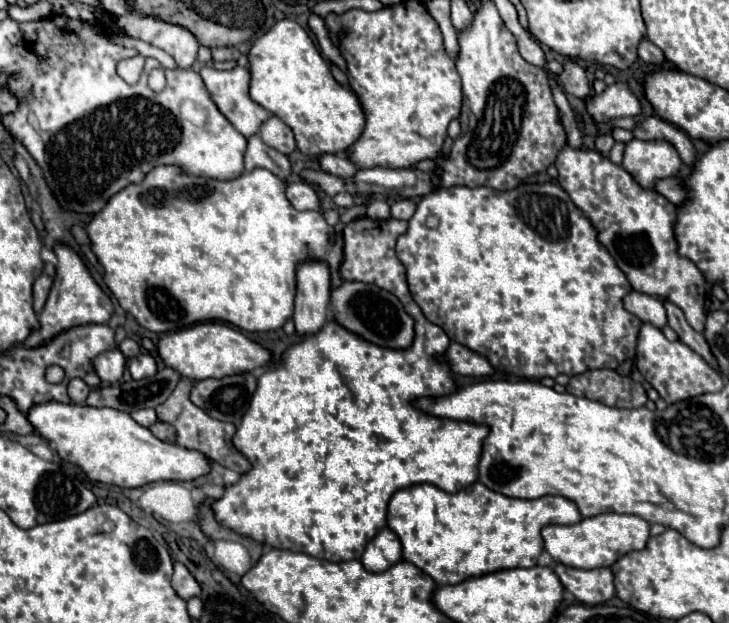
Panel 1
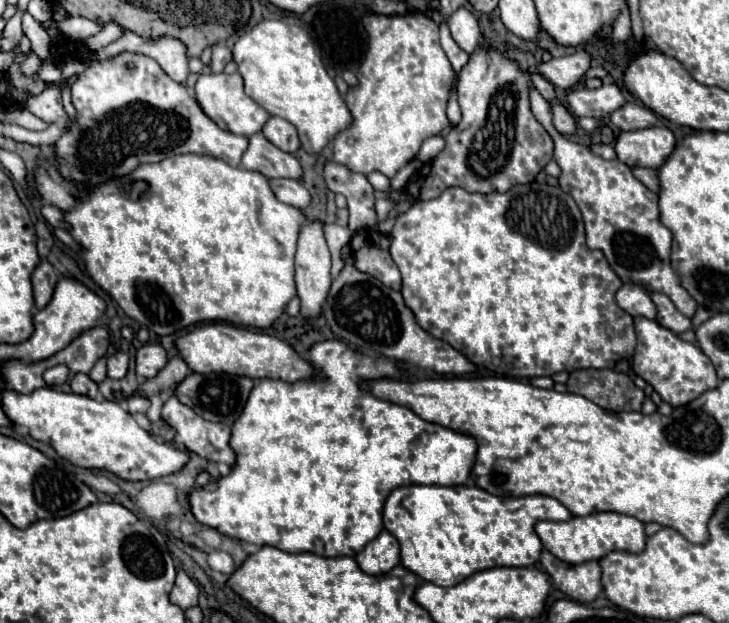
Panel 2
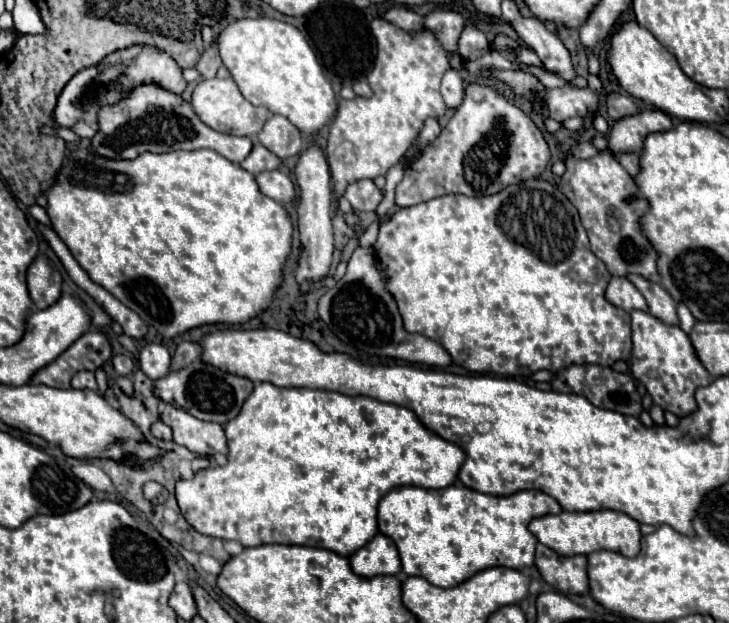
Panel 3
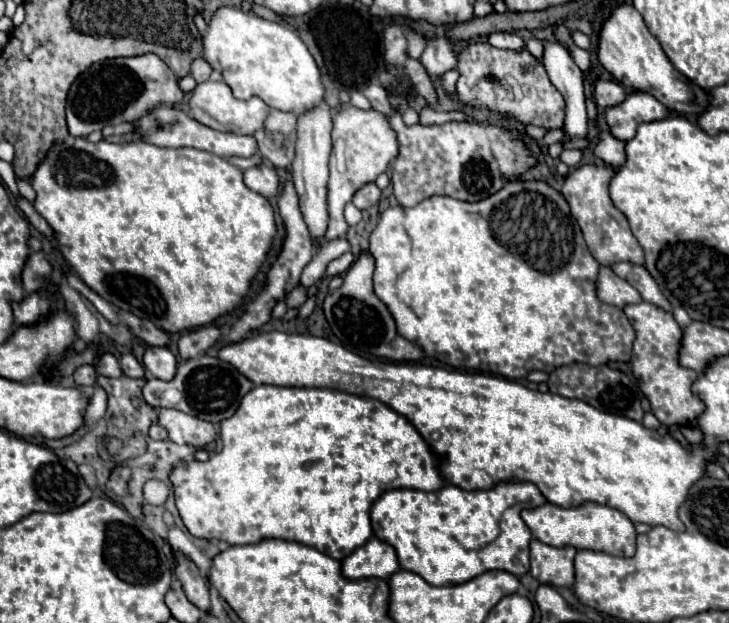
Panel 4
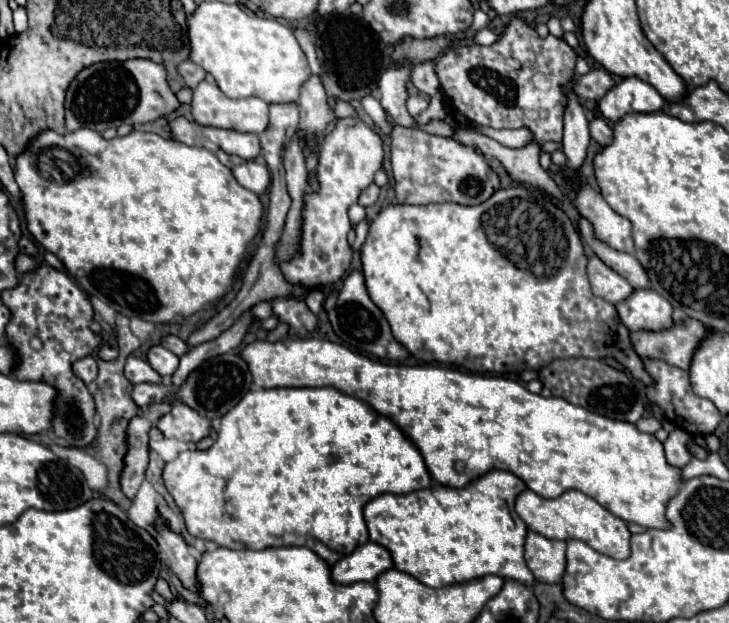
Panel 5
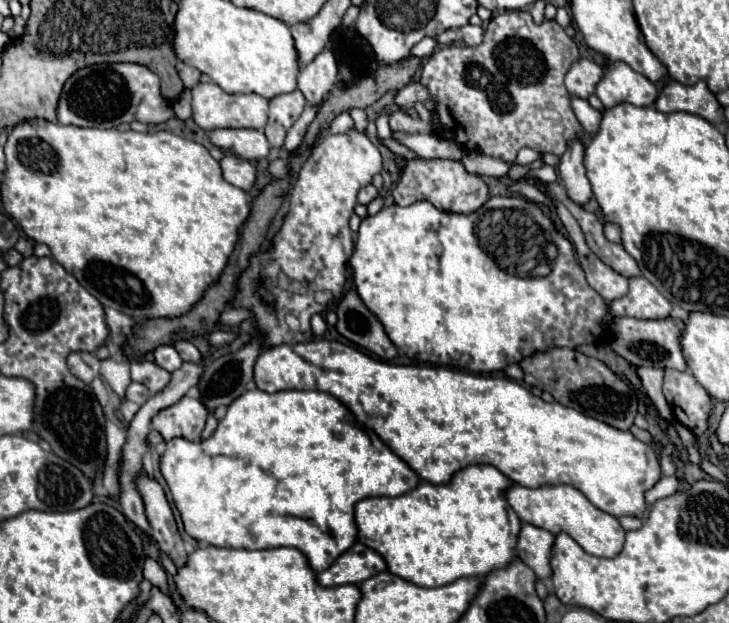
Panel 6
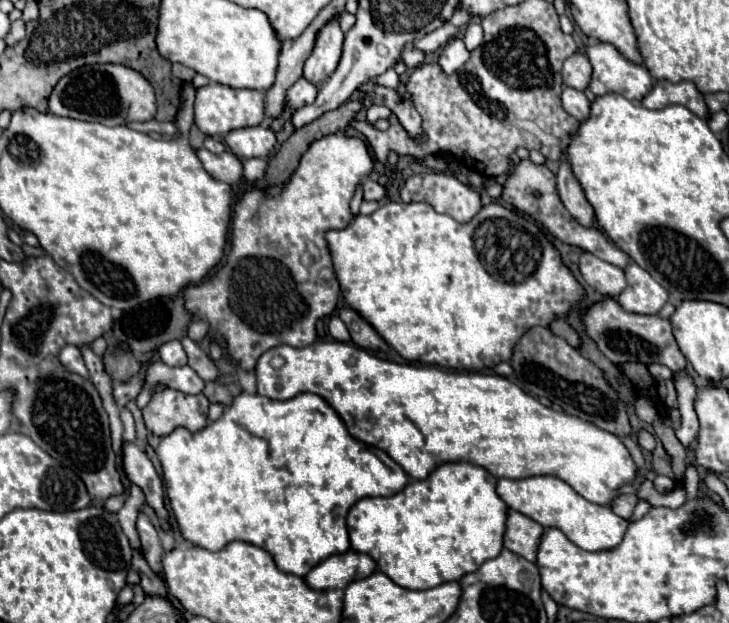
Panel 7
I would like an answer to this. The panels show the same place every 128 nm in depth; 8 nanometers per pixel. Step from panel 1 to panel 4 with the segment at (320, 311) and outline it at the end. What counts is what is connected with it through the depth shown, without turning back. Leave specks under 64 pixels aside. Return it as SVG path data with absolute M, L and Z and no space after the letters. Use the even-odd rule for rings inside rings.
M326 102L298 116L298 140L296 140L296 158L290 166L292 182L298 194L298 204L302 218L310 230L312 242L318 246L324 242L328 230L328 208L326 208L326 186L328 186L328 156L332 148L332 110Z

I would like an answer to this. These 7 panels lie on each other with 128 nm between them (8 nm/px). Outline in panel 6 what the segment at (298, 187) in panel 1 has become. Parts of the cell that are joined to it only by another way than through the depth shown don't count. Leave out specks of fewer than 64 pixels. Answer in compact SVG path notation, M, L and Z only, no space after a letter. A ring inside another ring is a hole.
M228 154L228 156L224 156L224 160L220 160L220 166L222 166L224 178L230 184L234 184L238 188L244 188L246 192L250 192L254 188L258 170L256 170L256 166L252 162Z

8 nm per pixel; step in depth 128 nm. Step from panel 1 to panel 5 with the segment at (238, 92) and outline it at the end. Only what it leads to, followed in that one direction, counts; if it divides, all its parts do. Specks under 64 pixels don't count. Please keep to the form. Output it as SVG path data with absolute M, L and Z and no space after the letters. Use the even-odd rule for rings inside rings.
M206 80L194 88L194 98L192 98L190 106L192 106L194 120L202 126L230 128L236 132L254 132L254 134L264 132L264 128L268 126L268 104L264 100L260 100L260 98L232 100L216 84L210 84Z

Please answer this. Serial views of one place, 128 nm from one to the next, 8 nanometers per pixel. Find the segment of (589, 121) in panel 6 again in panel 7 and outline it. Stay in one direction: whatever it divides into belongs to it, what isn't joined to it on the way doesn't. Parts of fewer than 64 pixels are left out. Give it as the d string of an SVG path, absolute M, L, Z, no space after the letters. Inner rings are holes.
M564 88L562 92L562 106L564 110L574 116L578 122L584 122L590 112L590 100L584 96L584 92L574 88Z

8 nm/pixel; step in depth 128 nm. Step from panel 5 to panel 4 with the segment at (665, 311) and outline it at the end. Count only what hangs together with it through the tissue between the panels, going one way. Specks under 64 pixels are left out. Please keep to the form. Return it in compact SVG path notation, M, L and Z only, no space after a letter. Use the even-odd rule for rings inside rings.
M640 302L630 304L624 308L624 314L630 318L636 340L634 340L634 352L632 352L632 374L638 380L638 386L642 394L650 400L654 416L664 426L698 426L698 416L704 412L704 402L692 394L692 384L700 376L696 370L682 368L678 362L680 352L680 340L682 340L682 328L676 324L674 316L670 312L660 310L654 304Z

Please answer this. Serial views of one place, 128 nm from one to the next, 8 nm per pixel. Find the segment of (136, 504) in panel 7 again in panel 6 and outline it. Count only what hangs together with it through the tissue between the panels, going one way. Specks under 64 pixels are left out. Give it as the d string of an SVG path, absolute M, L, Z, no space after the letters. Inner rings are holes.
M146 558L146 562L144 562L144 578L152 584L152 586L156 586L156 588L160 588L160 592L164 592L166 596L170 596L170 586L168 586L168 574L164 572L164 568L156 562L156 560L152 560L152 558Z

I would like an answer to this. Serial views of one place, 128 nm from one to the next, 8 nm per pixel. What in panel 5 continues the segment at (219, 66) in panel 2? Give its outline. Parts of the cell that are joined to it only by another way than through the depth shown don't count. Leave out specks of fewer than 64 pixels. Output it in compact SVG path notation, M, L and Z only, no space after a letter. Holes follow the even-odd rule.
M184 60L184 62L180 64L178 72L184 76L184 82L186 82L186 86L190 86L190 88L196 88L196 84L200 84L200 82L204 80L204 76L206 76L204 68L200 68L198 64L194 64L192 60Z

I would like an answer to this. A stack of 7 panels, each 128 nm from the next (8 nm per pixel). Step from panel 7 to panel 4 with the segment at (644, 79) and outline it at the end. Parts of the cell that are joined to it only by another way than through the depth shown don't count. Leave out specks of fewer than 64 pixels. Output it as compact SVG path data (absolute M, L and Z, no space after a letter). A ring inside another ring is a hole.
M632 92L626 96L626 100L620 106L608 108L604 112L610 134L618 140L632 140L636 136L636 128L642 122L662 120L668 116L668 110L664 104L660 104L654 96L646 92Z

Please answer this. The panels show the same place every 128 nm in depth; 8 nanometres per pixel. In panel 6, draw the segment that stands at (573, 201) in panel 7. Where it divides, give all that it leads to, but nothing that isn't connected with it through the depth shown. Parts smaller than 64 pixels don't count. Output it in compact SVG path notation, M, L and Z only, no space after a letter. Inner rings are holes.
M572 140L572 144L568 144L558 170L560 170L560 180L568 196L576 204L584 206L592 196L592 188L590 188L590 180L584 168L584 142L582 140Z

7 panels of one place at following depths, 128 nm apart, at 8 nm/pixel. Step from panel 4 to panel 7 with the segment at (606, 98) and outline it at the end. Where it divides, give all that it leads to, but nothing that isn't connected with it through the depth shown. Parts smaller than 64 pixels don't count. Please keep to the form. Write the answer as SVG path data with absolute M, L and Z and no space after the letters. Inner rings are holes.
M572 54L562 68L564 84L576 90L586 90L592 78L592 66L584 54Z

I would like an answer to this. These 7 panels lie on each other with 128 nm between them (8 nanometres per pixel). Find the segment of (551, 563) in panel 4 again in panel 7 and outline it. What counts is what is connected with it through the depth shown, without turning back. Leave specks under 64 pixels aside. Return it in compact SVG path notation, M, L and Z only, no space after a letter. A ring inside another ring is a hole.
M510 510L508 512L508 530L504 536L504 546L510 552L516 552L518 556L524 556L526 560L536 562L536 554L538 554L538 546L540 546L540 538L544 534L544 528L530 520L528 516Z

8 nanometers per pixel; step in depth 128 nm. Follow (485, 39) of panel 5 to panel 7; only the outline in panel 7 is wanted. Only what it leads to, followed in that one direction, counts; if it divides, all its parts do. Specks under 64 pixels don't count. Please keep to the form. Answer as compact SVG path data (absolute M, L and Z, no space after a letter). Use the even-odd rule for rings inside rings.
M470 22L462 34L462 40L468 50L474 50L476 46L482 44L482 26L480 22Z

